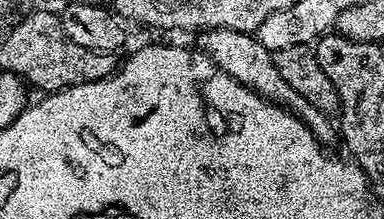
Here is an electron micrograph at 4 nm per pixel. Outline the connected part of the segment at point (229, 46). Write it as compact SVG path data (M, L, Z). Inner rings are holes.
M212 28L200 31L197 38L199 38L198 49L211 57L221 70L258 93L265 100L285 107L293 115L300 117L322 145L327 146L329 142L336 141L337 130L334 125L331 126L330 117L317 110L307 98L301 96L284 81L273 60L274 55L262 43L259 43L256 35L241 31L227 31L225 28Z

